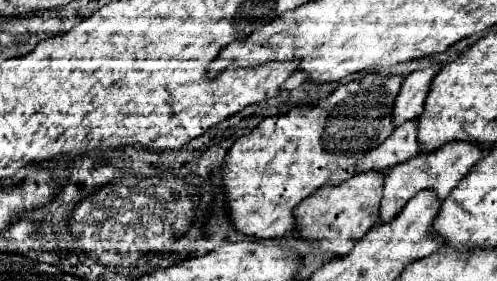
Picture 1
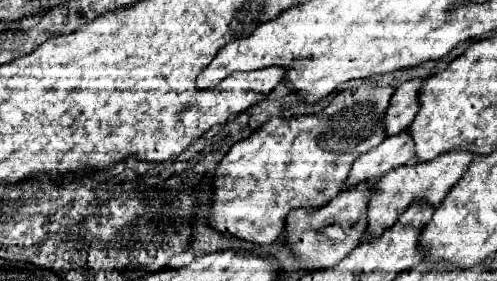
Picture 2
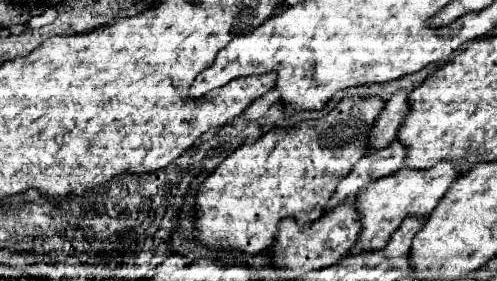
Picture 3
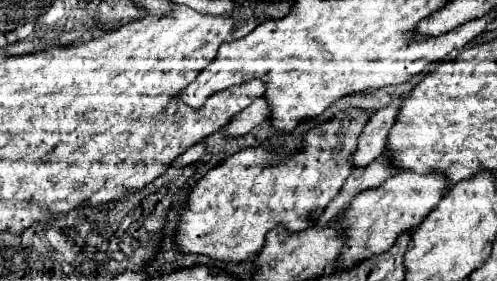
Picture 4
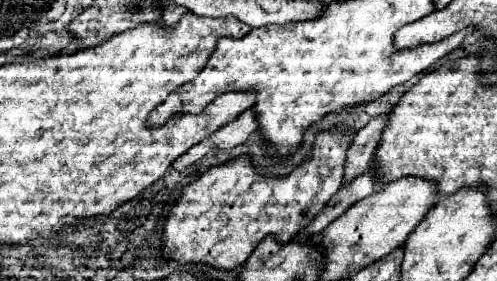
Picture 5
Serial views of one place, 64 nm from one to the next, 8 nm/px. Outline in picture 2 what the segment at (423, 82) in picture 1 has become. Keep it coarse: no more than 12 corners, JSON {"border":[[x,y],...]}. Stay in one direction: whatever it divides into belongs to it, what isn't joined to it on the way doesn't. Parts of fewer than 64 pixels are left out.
{"border":[[422,80],[394,90],[384,114],[386,138],[408,128],[418,112]]}

